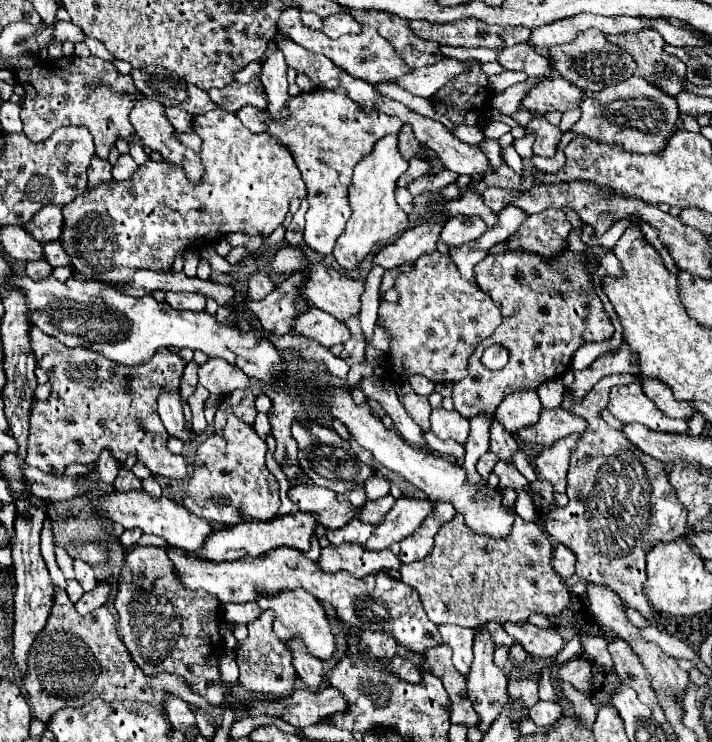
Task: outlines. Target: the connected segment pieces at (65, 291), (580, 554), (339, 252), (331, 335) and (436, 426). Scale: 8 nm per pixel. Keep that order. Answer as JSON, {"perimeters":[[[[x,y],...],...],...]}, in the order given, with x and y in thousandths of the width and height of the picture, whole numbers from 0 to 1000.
{"perimeters":[[[[20,372],[17,385],[34,391],[42,418],[42,431],[62,450],[81,456],[90,466],[115,466],[121,472],[138,474],[146,482],[154,482],[166,491],[199,491],[213,482],[213,474],[222,469],[267,469],[284,472],[292,480],[315,482],[317,488],[343,499],[351,509],[360,509],[371,518],[382,515],[388,507],[399,504],[393,474],[376,458],[360,461],[354,450],[340,450],[326,437],[303,437],[301,426],[292,420],[267,420],[244,418],[233,407],[219,407],[213,399],[188,402],[163,391],[157,383],[135,377],[107,377],[81,380],[76,372],[67,372],[56,380],[42,377],[39,372]]],[[[871,504],[871,507],[851,507],[846,515],[840,515],[815,542],[803,539],[803,531],[798,531],[798,526],[792,528],[792,539],[787,544],[787,550],[798,553],[806,561],[817,561],[823,566],[823,580],[815,582],[815,593],[809,598],[809,604],[803,606],[803,617],[801,617],[801,633],[798,633],[798,682],[792,685],[772,685],[764,693],[764,712],[770,717],[770,722],[787,733],[792,733],[795,739],[801,739],[809,749],[809,774],[823,782],[823,784],[834,784],[834,787],[848,787],[857,790],[874,809],[879,817],[896,822],[904,833],[910,833],[910,838],[916,841],[916,817],[910,814],[902,790],[907,782],[907,744],[921,736],[924,730],[947,730],[949,725],[955,725],[961,720],[961,709],[963,709],[963,685],[961,679],[955,679],[955,674],[947,668],[944,655],[938,650],[938,642],[933,639],[933,625],[913,617],[910,612],[899,609],[879,588],[874,580],[862,580],[857,577],[848,563],[843,561],[843,555],[851,550],[854,544],[854,528],[860,520],[871,520],[871,518],[888,518],[896,515],[893,504]]],[[[539,183],[534,186],[522,205],[514,208],[497,226],[494,248],[489,256],[489,272],[494,280],[494,291],[486,299],[483,315],[475,321],[469,332],[469,348],[483,364],[497,364],[503,356],[525,337],[528,329],[539,323],[551,323],[551,318],[562,318],[573,307],[570,286],[553,270],[553,253],[562,235],[573,226],[573,218],[562,210],[556,199],[559,183]]],[[[435,415],[433,420],[421,423],[413,431],[413,442],[458,469],[469,464],[483,464],[486,456],[492,453],[486,437],[469,431],[469,426],[463,426],[461,420],[449,420],[447,415]]],[[[615,550],[615,553],[607,553],[607,561],[604,561],[604,569],[607,569],[607,582],[618,590],[618,593],[640,593],[646,598],[654,596],[657,590],[657,582],[660,582],[660,571],[652,561],[646,561],[640,553],[629,555],[624,550]]]]}

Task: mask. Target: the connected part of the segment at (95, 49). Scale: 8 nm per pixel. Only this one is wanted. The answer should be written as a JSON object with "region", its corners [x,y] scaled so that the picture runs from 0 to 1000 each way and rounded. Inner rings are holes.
{"region":[[[119,49],[119,59],[124,62],[128,74],[143,78],[145,81],[157,84],[160,75],[147,65],[146,59],[140,55],[128,53]]]}

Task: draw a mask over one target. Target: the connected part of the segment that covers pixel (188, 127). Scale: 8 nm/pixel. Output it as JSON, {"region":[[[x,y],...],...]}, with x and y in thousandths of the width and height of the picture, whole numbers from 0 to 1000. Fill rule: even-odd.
{"region":[[[233,146],[233,156],[253,181],[272,181],[272,154],[258,151],[256,146]]]}

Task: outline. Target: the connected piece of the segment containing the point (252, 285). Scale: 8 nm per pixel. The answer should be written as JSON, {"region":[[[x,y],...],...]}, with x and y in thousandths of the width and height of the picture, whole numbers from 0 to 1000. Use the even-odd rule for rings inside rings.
{"region":[[[362,364],[348,377],[348,402],[351,404],[371,404],[382,394],[382,388],[385,388],[385,383],[376,375],[376,369],[371,364]]]}

